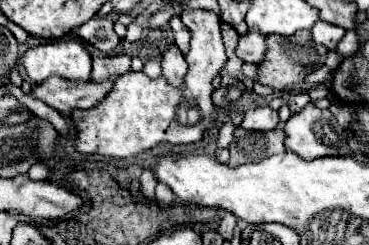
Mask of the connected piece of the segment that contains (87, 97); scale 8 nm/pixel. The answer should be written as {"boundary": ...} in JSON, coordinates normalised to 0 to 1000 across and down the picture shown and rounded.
{"boundary":[[[133,314],[89,363],[89,388],[127,420],[133,437],[182,461],[187,445],[247,445],[247,429],[268,429],[274,404],[306,371],[312,314],[295,314],[279,339],[257,339],[241,322],[241,347],[198,347],[198,331],[165,331],[165,314]]]}

